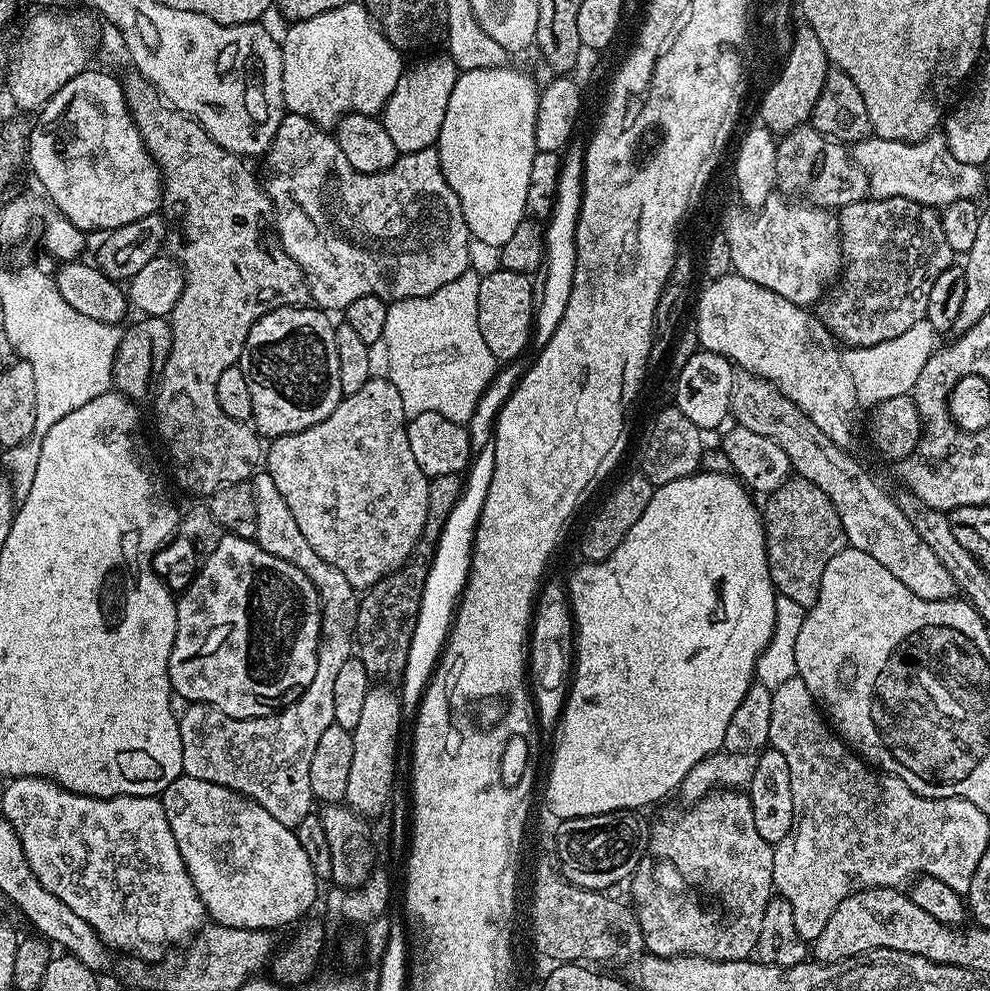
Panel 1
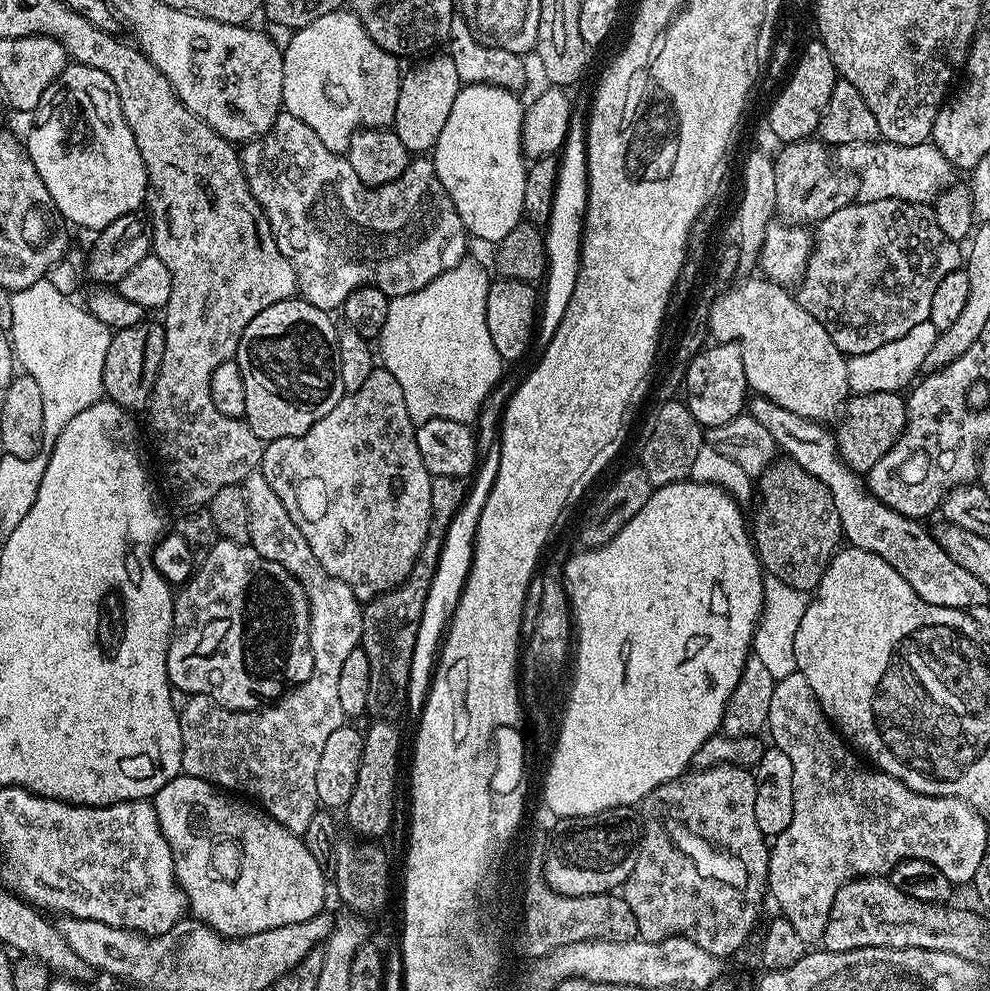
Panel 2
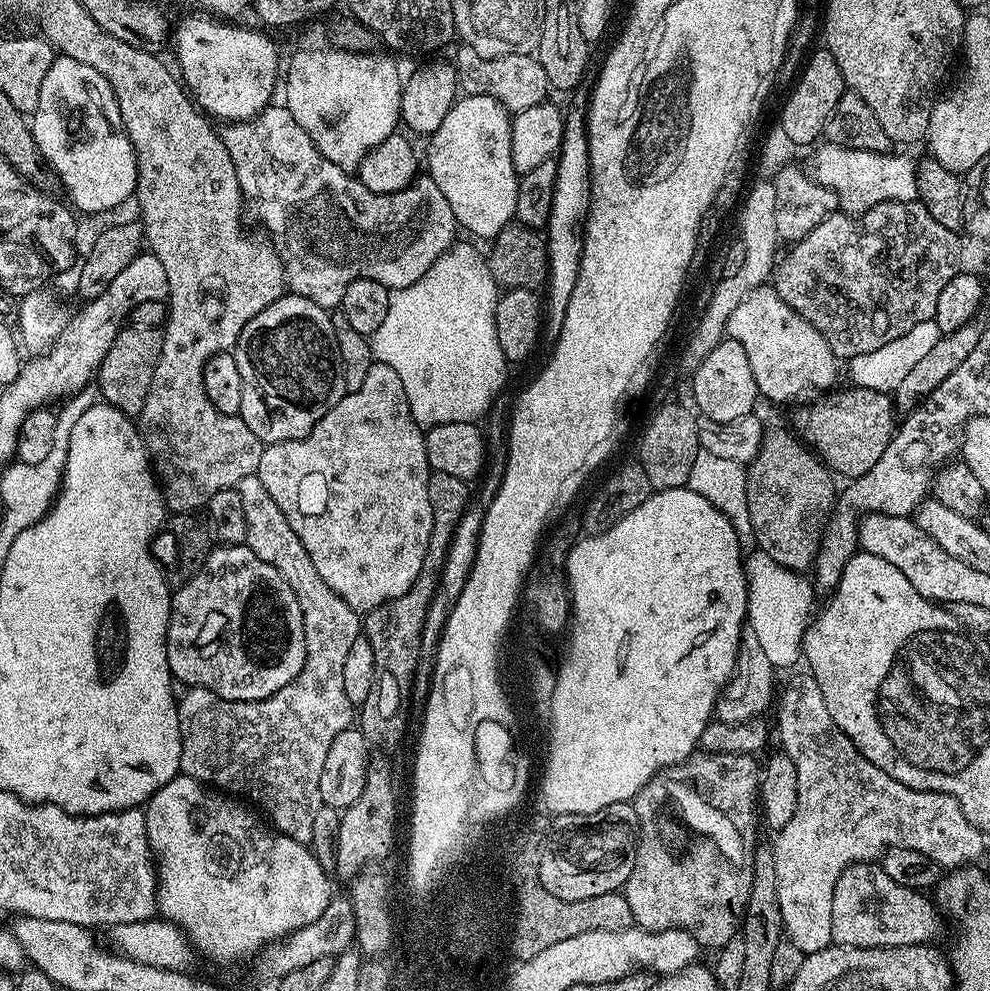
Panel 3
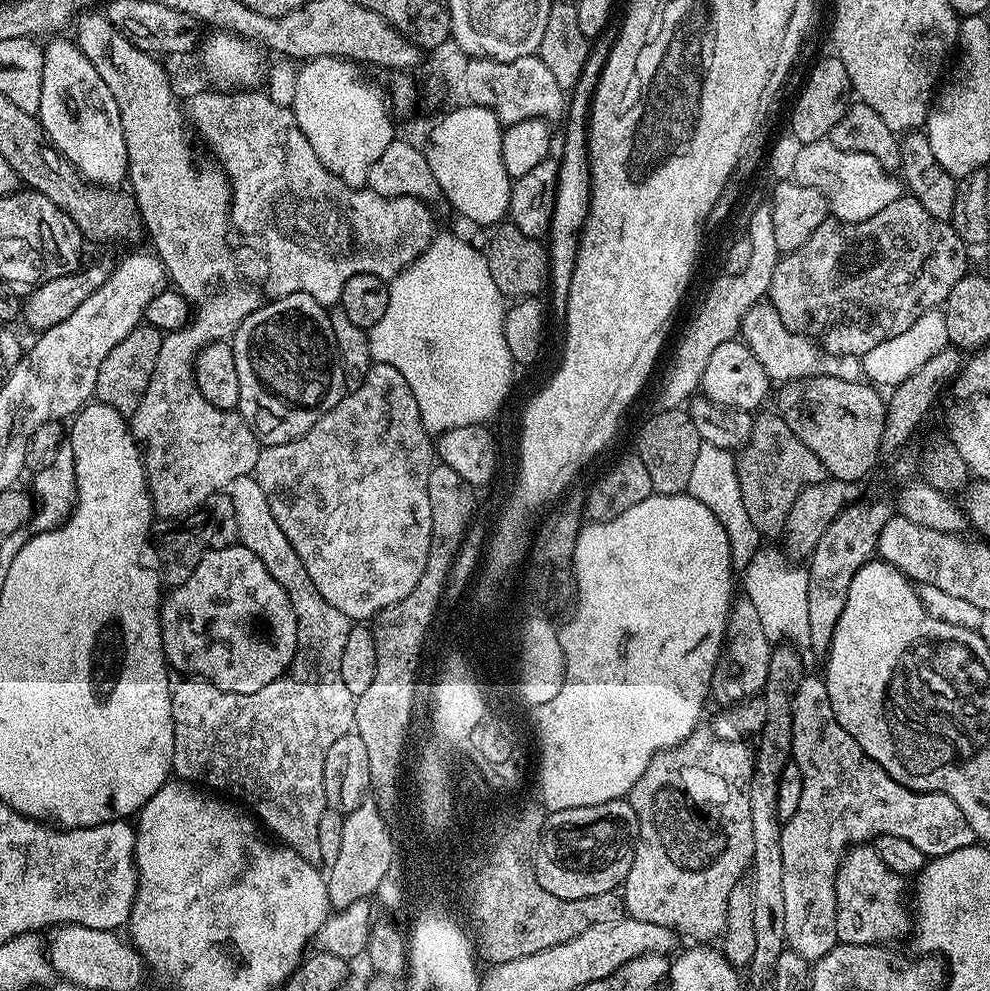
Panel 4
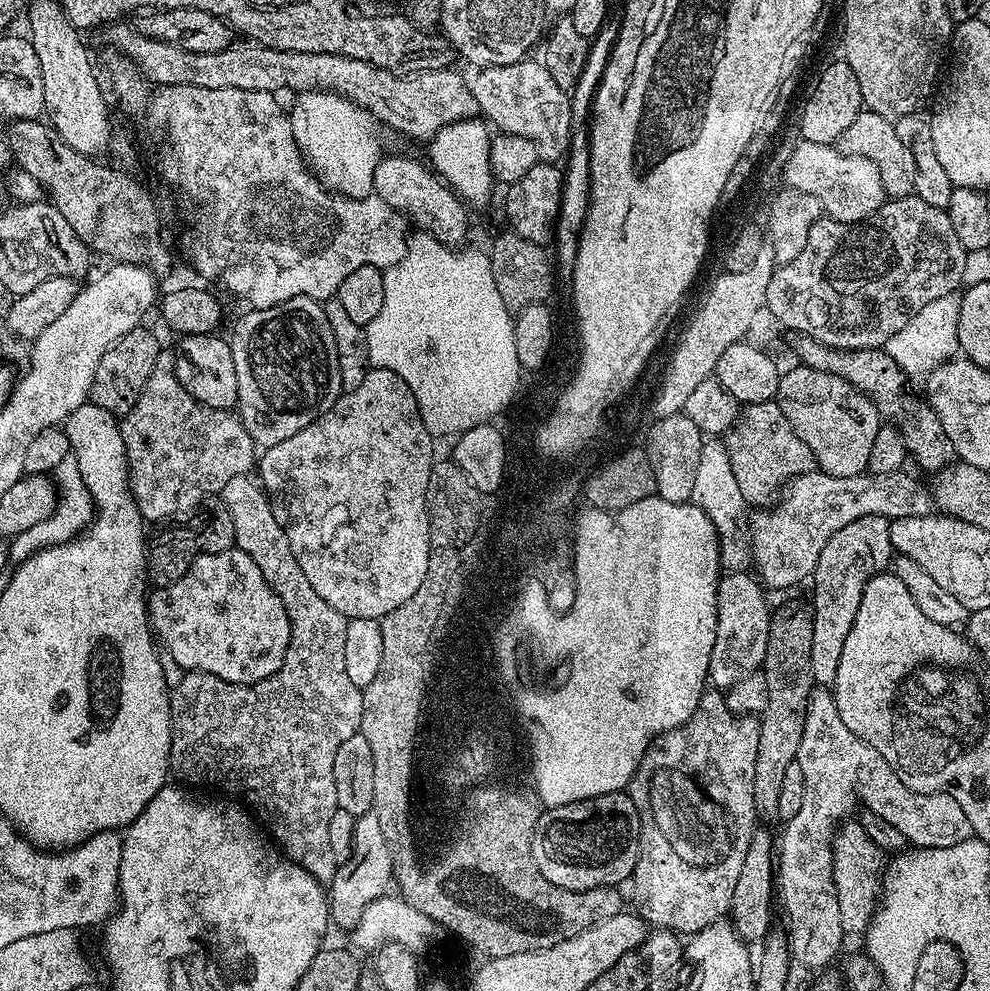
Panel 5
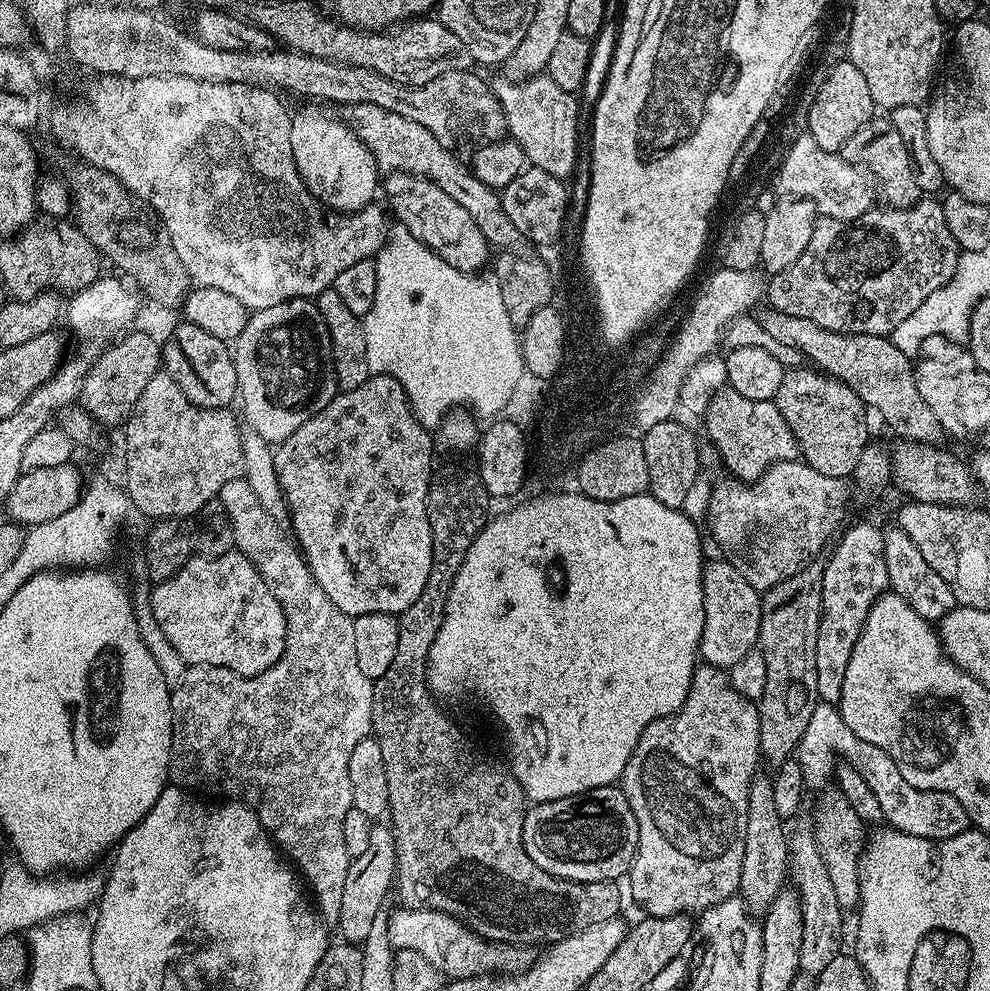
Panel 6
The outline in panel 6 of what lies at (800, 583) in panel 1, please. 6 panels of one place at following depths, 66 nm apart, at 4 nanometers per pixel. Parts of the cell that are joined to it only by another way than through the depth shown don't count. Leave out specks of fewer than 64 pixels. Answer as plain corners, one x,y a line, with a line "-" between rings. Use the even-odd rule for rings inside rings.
725,386
710,402
704,422
704,428
713,446
720,451
725,466
741,482
762,478
762,474
770,471
775,464
795,460
800,456
798,442
790,426
786,426
786,418
782,418
782,410
778,410
775,399
751,401
735,389

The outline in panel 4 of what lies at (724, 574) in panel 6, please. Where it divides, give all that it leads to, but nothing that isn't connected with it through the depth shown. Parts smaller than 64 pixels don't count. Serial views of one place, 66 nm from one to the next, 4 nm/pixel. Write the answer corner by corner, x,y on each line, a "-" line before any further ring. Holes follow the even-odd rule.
746,598
737,599
728,615
724,651
712,675
711,699
717,700
720,706
731,706
759,697
766,686
766,674
770,674
773,647
762,630
762,622
758,622
758,610
754,610
754,602

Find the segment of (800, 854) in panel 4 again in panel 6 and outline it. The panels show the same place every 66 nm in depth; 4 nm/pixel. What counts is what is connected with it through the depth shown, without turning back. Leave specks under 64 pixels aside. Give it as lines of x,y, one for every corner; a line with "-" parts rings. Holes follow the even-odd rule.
821,702
817,704
810,722
806,725
806,734
802,734
798,749
800,768
804,772
804,782
809,789
823,789
827,785
824,783
833,779
834,765
838,760
836,751
844,755
841,757
847,763
855,764
864,773
866,782
870,784
870,790
874,790
882,806
884,820
891,827
906,834
933,838
969,831
970,821
966,810
962,810
962,802
958,802
945,792
927,792
910,786
910,782
902,778
902,770
898,770
896,760
890,758
886,750
878,750
878,746
870,746
870,742
862,742
862,738
858,738
854,730
846,726
846,722
840,717
840,709
837,705

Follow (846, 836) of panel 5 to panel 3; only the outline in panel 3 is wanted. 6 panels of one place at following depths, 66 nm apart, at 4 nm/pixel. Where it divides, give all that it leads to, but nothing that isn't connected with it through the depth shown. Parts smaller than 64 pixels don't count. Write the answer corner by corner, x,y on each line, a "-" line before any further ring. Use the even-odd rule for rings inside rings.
857,862
846,869
834,886
830,906
832,944
841,948
897,948
935,941
941,913
924,892
898,886
876,862

